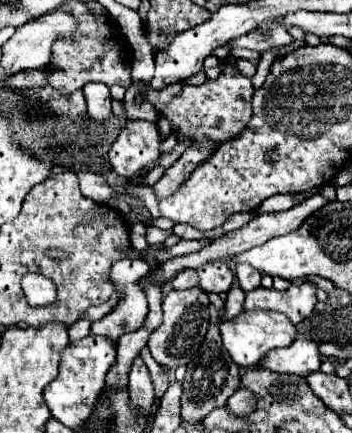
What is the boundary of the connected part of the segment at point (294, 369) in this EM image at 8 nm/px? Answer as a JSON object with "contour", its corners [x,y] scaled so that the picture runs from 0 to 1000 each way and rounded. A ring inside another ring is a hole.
{"contour":[[[847,774],[847,783],[813,806],[778,806],[744,829],[744,848],[784,861],[875,866],[909,852],[915,824],[903,797],[875,774]]]}

